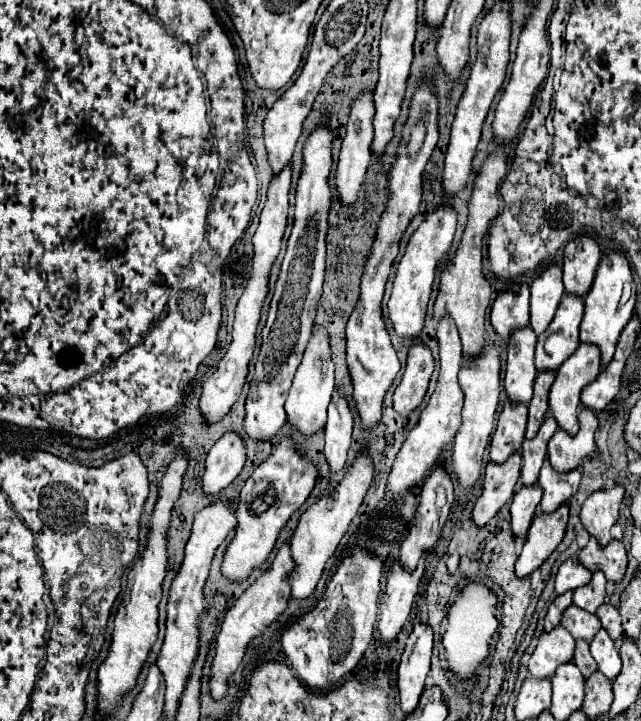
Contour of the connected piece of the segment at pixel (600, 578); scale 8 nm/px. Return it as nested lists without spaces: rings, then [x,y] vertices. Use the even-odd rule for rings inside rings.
[[[594,572],[592,580],[586,586],[574,590],[574,604],[588,612],[596,612],[596,608],[606,600],[606,576],[604,572]]]

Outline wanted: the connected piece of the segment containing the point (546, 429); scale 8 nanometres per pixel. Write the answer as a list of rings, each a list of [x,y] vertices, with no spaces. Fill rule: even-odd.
[[[548,414],[544,424],[540,426],[540,432],[536,434],[536,438],[532,440],[524,440],[522,444],[522,484],[524,486],[534,486],[538,482],[538,474],[540,468],[546,460],[548,454],[548,440],[554,436],[554,432],[558,430],[556,420],[552,420],[552,416]]]

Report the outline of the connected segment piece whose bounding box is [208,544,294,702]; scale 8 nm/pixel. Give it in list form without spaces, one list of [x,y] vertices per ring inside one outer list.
[[[284,544],[280,546],[272,566],[268,572],[264,572],[238,600],[236,604],[226,612],[224,620],[222,620],[222,626],[220,626],[220,632],[218,632],[218,638],[216,638],[216,656],[214,656],[214,662],[212,662],[212,668],[210,668],[210,696],[214,702],[222,702],[226,692],[228,692],[228,676],[232,676],[240,662],[244,660],[246,656],[246,650],[250,646],[250,642],[254,638],[258,638],[266,628],[270,628],[282,614],[284,610],[288,608],[288,594],[290,594],[290,586],[286,582],[286,576],[288,572],[292,570],[292,556],[290,556],[290,546]]]

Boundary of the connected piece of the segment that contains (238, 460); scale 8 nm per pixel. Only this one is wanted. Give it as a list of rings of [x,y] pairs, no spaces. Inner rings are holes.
[[[234,432],[224,434],[208,452],[206,468],[202,476],[202,492],[206,496],[216,496],[232,484],[240,474],[246,460],[246,448]]]

